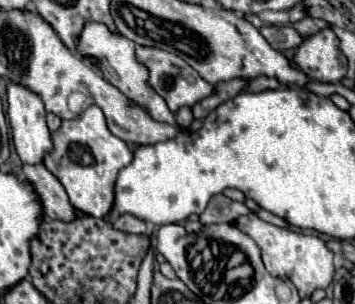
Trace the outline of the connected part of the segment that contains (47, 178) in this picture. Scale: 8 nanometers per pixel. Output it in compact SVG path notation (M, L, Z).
M39 164L39 168L23 168L23 172L27 180L35 184L35 190L39 192L43 202L45 216L49 216L51 220L63 220L63 222L71 222L77 218L77 210L67 200L63 186L43 164Z

